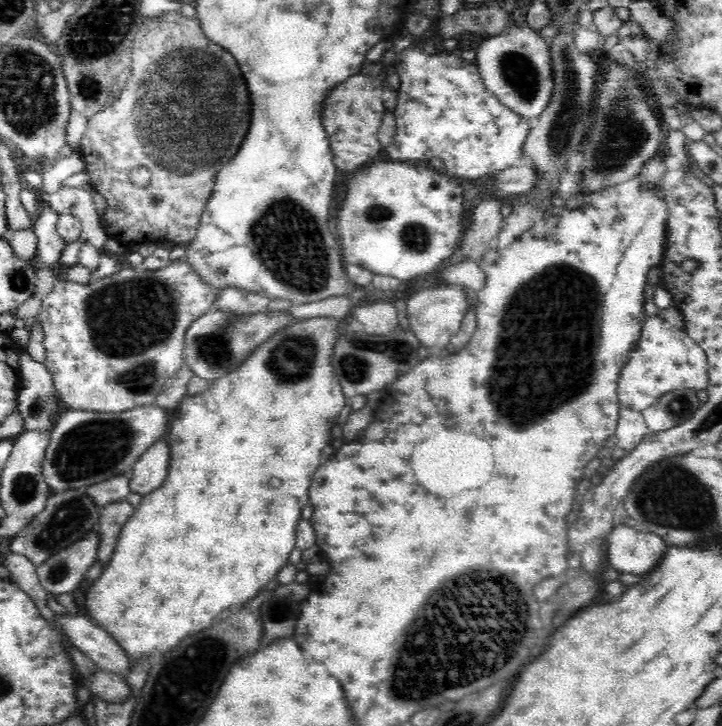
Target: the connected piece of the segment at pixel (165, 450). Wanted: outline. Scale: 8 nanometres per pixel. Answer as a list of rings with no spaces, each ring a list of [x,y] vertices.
[[[158,439],[134,464],[129,473],[132,493],[145,496],[164,484],[170,466],[170,445]]]

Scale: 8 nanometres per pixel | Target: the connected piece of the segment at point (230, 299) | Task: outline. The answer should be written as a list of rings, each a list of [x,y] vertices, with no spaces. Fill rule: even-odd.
[[[226,286],[218,293],[218,297],[213,302],[212,309],[229,312],[236,316],[244,316],[244,314],[264,312],[270,301],[272,300],[269,300],[262,293],[240,291],[233,286]]]

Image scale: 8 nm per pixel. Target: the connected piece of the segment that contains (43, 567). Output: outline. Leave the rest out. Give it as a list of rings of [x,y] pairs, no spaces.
[[[96,528],[69,547],[54,553],[37,568],[41,585],[49,594],[68,594],[80,586],[86,571],[97,562],[100,535]]]

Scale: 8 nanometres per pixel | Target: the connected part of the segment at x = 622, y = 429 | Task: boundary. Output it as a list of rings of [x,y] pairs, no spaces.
[[[620,406],[620,418],[615,430],[615,445],[626,452],[634,450],[640,440],[649,433],[642,412]]]

